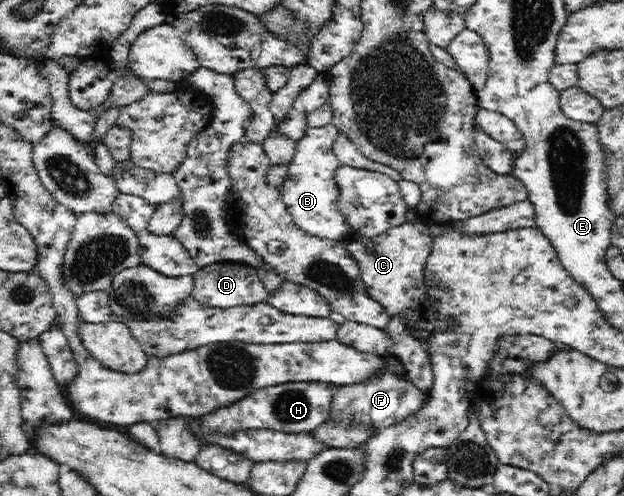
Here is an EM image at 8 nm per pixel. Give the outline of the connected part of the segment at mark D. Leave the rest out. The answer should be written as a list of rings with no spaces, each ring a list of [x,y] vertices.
[[[223,261],[200,268],[194,274],[194,287],[192,296],[199,302],[217,307],[231,308],[240,306],[251,306],[266,301],[270,290],[255,273],[255,267],[248,263],[238,261]]]

